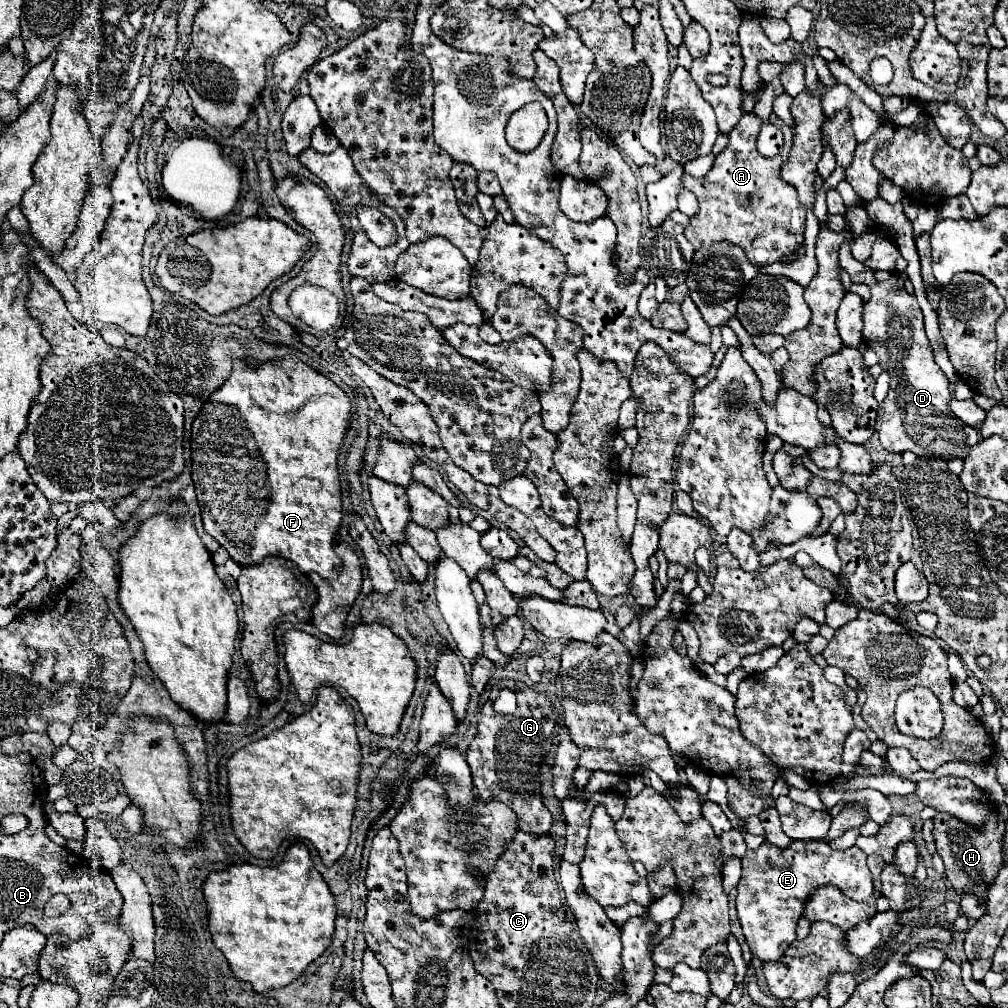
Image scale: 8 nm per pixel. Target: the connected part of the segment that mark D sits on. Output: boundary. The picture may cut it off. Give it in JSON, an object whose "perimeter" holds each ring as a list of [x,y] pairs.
{"perimeter":[[[850,232],[850,238],[841,246],[840,268],[849,273],[853,284],[866,283],[870,287],[870,299],[864,301],[864,343],[880,357],[880,367],[894,377],[894,387],[890,387],[882,403],[882,447],[890,453],[912,451],[920,457],[940,457],[944,461],[966,459],[970,449],[978,445],[980,433],[964,421],[958,421],[950,411],[950,381],[934,361],[916,295],[904,291],[906,272],[896,272],[888,281],[876,281],[874,271],[853,258],[851,245],[855,239],[856,235]]]}

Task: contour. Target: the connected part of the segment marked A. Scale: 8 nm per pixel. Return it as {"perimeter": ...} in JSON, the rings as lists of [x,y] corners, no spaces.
{"perimeter":[[[742,111],[738,125],[730,131],[728,147],[716,155],[708,175],[696,179],[684,173],[682,185],[696,195],[700,205],[698,213],[690,217],[690,223],[684,227],[688,241],[696,249],[728,239],[746,251],[752,265],[766,265],[780,261],[782,255],[792,253],[804,241],[804,205],[798,199],[796,187],[786,183],[780,175],[780,169],[792,149],[792,129],[776,115],[772,115],[770,121],[776,123],[786,137],[782,153],[774,157],[762,157],[758,153],[756,137],[762,121],[756,113]]]}

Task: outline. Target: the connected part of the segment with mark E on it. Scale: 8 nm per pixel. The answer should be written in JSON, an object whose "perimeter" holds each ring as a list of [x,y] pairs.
{"perimeter":[[[764,841],[756,851],[748,851],[742,859],[742,877],[736,887],[736,909],[752,955],[762,963],[780,961],[786,947],[796,939],[796,923],[812,889],[824,883],[834,883],[854,901],[868,901],[874,893],[874,883],[866,857],[856,845],[834,851],[824,841],[796,841],[784,851]]]}

